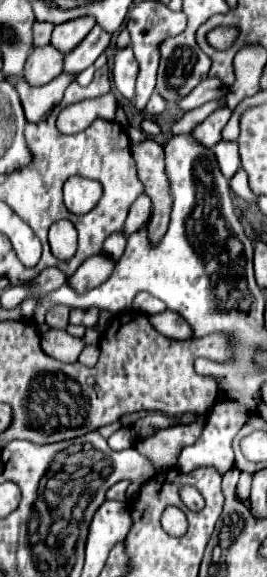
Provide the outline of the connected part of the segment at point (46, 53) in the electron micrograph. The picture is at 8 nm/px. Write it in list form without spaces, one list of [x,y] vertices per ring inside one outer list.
[[[47,44],[47,46],[37,46],[33,48],[33,52],[27,58],[25,64],[25,80],[31,86],[41,86],[51,82],[57,74],[63,72],[63,62],[65,62],[65,54],[59,52],[55,46]]]

